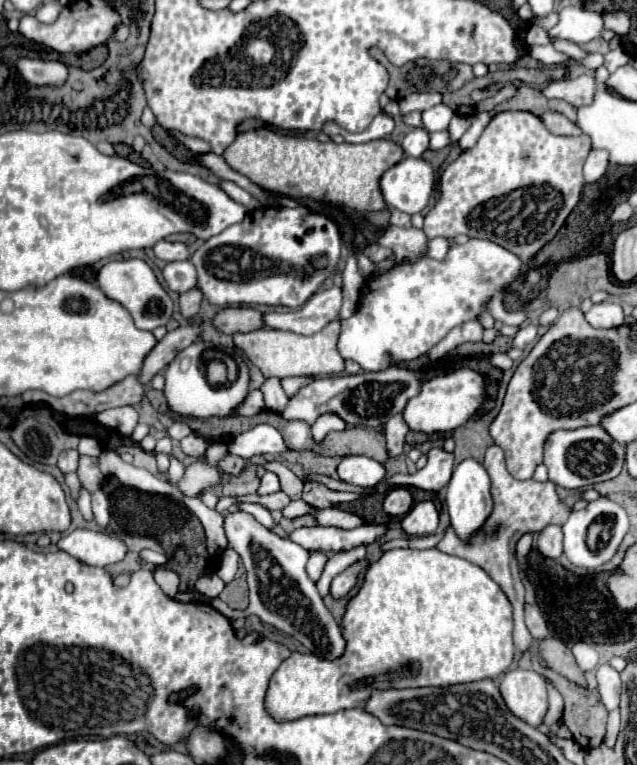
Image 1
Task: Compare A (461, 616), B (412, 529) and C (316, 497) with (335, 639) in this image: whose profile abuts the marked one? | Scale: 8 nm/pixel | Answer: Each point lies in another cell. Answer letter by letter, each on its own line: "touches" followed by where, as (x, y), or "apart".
A: touches (335, 659)
B: apart
C: apart

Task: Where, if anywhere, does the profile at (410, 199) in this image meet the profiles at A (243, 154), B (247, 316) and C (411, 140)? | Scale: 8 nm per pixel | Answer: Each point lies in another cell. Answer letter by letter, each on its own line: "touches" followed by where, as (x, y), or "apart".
A: touches (380, 180)
B: apart
C: touches (413, 156)

